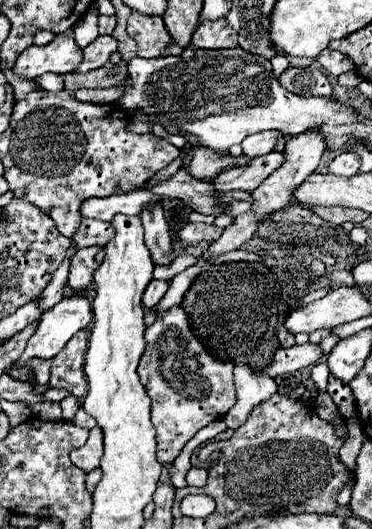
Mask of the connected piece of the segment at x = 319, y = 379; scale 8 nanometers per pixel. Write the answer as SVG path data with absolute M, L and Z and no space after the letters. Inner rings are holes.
M319 362L317 366L311 370L311 378L313 378L315 386L317 386L317 392L325 392L325 388L327 388L327 378L329 378L329 370L327 370L327 366L325 366L323 362ZM317 366L319 366L321 370L317 370Z

